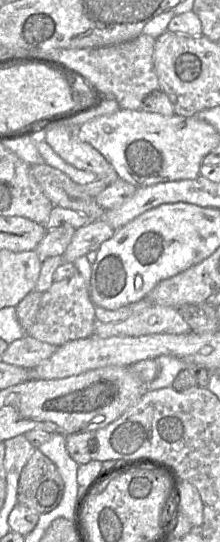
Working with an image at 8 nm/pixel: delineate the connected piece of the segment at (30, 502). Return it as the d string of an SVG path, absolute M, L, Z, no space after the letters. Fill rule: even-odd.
M34 449L18 480L17 502L37 514L49 513L62 500L64 483L55 464Z

